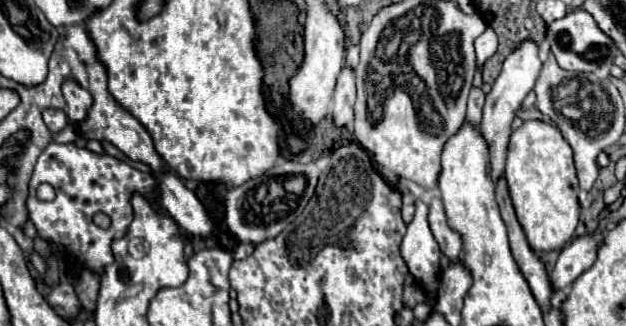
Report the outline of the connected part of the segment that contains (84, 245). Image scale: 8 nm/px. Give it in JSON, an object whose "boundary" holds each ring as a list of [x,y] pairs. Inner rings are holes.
{"boundary":[[[51,143],[39,155],[27,195],[29,219],[33,221],[41,239],[49,243],[59,243],[67,251],[67,265],[77,269],[89,269],[93,273],[103,275],[103,265],[111,265],[111,241],[123,237],[127,233],[127,225],[131,225],[133,209],[131,209],[131,193],[143,193],[145,197],[155,197],[155,179],[151,173],[141,173],[135,167],[107,155],[93,153],[89,149],[81,149],[73,143],[61,145]],[[39,183],[49,183],[55,189],[53,201],[39,201],[35,189]],[[95,213],[107,213],[111,217],[111,227],[101,229],[93,223]]]}

